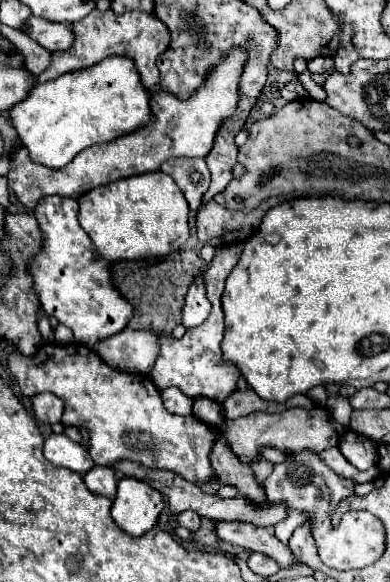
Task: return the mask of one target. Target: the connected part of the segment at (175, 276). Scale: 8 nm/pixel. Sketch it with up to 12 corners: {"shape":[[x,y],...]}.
{"shape":[[203,259],[111,263],[129,329],[171,333]]}

